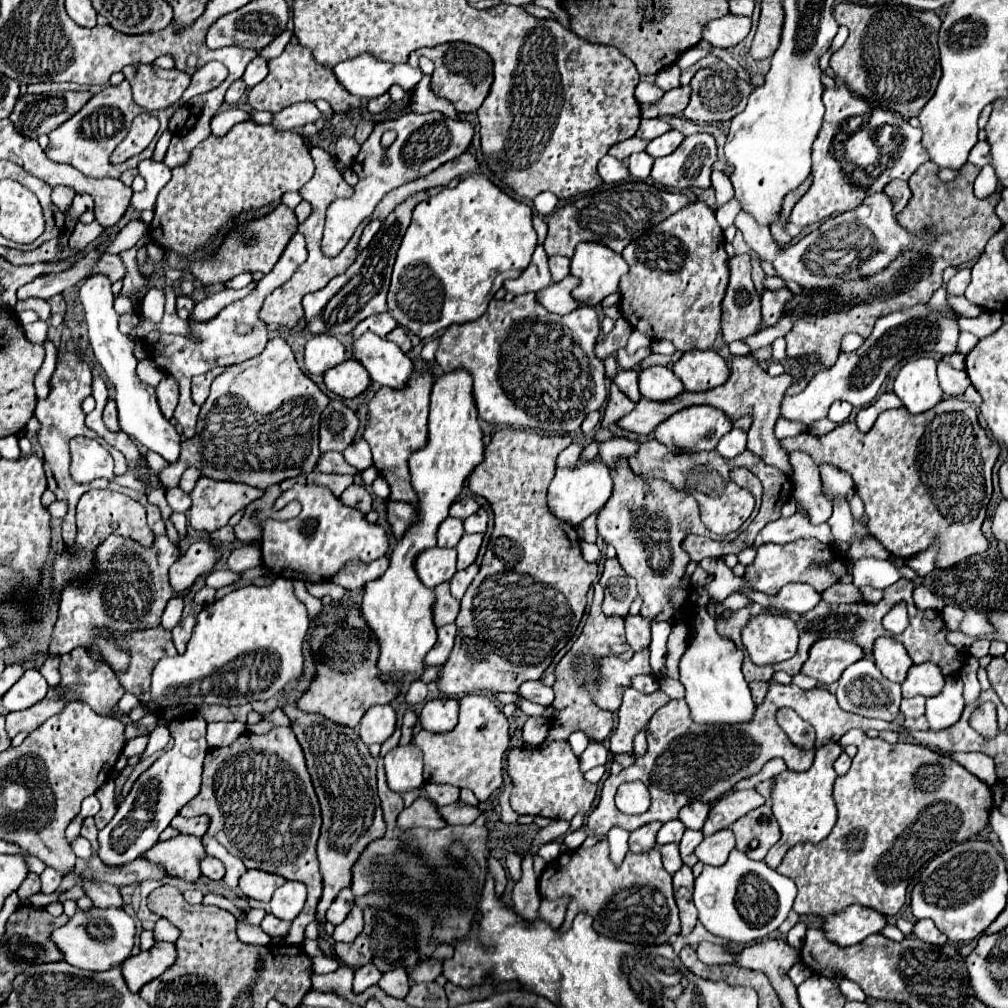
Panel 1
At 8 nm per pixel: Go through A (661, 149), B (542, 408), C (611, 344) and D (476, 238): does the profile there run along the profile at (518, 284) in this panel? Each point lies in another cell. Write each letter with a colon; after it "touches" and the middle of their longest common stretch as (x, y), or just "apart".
A: apart
B: touches (526, 292)
C: apart
D: touches (523, 270)

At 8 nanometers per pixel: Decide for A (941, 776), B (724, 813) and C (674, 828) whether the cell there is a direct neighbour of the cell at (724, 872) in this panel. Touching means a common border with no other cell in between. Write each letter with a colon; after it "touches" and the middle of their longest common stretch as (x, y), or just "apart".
A: touches (792, 880)
B: apart
C: apart

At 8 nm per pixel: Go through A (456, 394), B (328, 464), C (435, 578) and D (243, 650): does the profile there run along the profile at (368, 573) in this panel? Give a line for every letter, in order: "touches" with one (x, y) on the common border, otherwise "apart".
A: touches (381, 574)
B: apart
C: apart
D: apart

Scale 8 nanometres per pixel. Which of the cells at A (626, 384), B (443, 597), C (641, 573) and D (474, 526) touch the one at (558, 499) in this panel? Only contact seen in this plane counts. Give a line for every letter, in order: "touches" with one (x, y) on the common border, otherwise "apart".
A: apart
B: apart
C: touches (611, 490)
D: apart

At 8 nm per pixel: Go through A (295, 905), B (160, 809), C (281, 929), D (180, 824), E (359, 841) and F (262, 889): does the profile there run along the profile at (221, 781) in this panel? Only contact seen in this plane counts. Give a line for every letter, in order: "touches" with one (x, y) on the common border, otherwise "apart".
A: touches (305, 896)
B: touches (201, 782)
C: touches (289, 930)
D: touches (195, 816)
E: touches (320, 814)
F: touches (268, 872)

